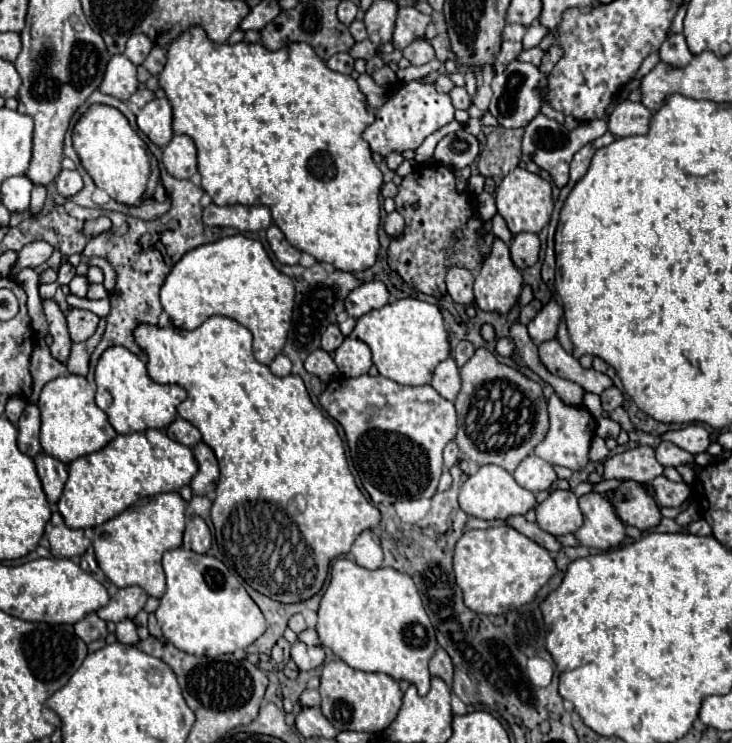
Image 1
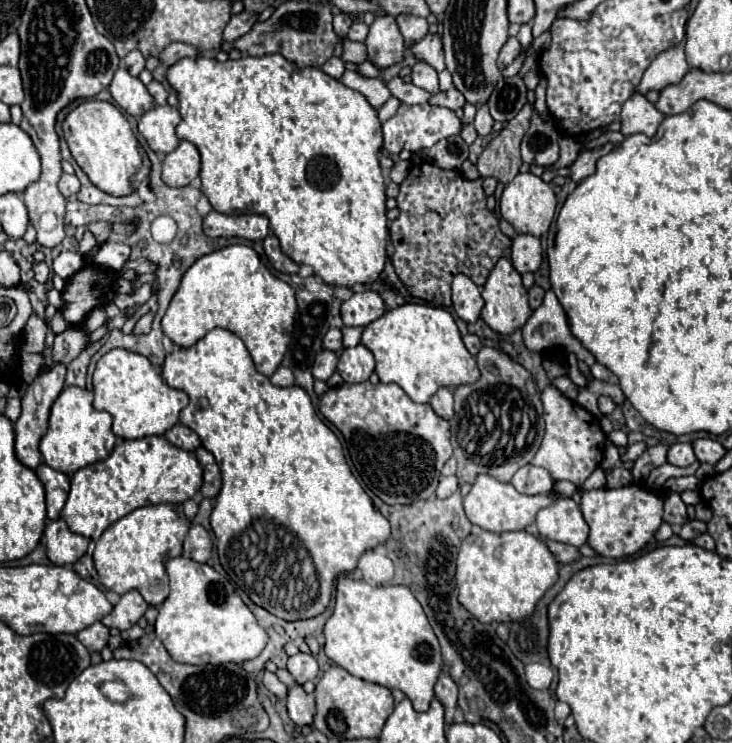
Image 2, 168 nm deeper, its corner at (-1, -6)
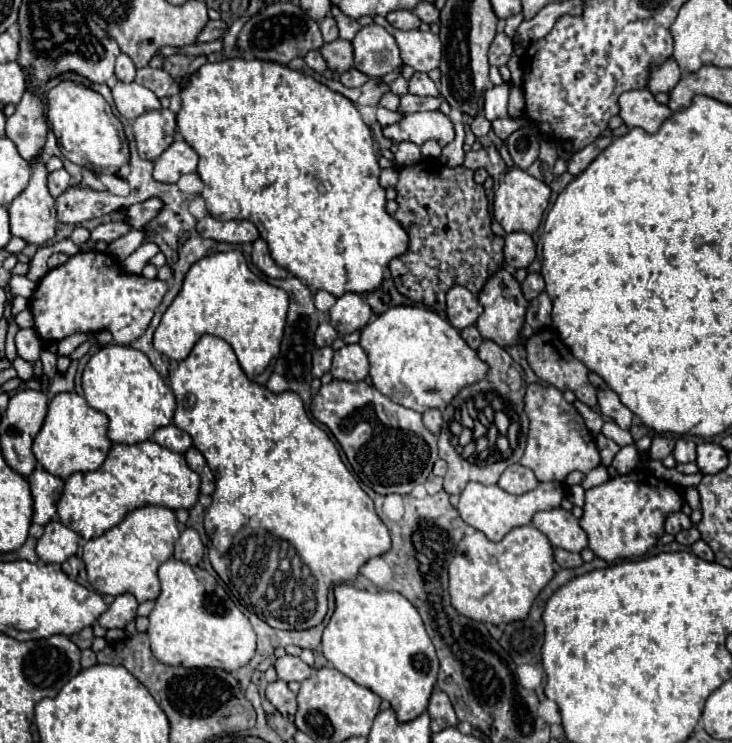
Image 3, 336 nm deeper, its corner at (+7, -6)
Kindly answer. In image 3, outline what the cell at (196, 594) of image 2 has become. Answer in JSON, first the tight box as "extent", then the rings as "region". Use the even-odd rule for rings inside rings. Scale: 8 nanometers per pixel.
{"extent":[149,559,255,671],"region":[[[169,559],[159,567],[161,579],[161,595],[155,601],[155,607],[149,615],[149,641],[153,655],[167,665],[183,665],[183,667],[219,667],[225,671],[237,671],[247,665],[255,655],[255,631],[249,619],[237,609],[237,605],[229,599],[225,589],[211,577],[205,569],[193,567],[189,563]]]}

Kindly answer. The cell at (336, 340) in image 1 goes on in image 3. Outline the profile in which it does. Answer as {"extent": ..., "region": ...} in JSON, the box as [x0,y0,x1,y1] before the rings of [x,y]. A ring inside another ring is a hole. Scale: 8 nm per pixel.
{"extent":[315,321,339,347],"region":[[[323,321],[323,323],[319,325],[317,333],[315,333],[315,343],[317,343],[317,347],[327,347],[327,345],[333,345],[333,341],[335,341],[337,337],[339,337],[337,331],[335,331],[327,321]]]}

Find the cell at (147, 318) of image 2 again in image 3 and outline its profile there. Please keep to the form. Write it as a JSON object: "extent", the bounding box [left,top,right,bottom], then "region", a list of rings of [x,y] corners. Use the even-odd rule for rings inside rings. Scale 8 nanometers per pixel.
{"extent":[31,251,167,345],"region":[[[101,251],[77,253],[77,255],[69,257],[69,261],[63,263],[61,267],[51,269],[43,277],[43,281],[39,281],[39,285],[31,297],[31,309],[35,315],[35,331],[41,339],[59,341],[59,339],[63,339],[71,333],[77,333],[77,331],[95,333],[95,331],[107,329],[113,333],[113,341],[117,345],[127,345],[127,343],[135,341],[139,335],[143,335],[149,321],[153,319],[157,305],[161,303],[165,291],[167,291],[165,281],[159,281],[159,279],[149,281],[141,275],[137,277],[137,275],[123,273],[119,269],[119,261],[115,257],[111,257],[109,253],[101,253]]]}

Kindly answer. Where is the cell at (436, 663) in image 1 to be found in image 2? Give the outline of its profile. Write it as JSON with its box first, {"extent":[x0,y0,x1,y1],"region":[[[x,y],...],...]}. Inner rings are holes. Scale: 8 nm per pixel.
{"extent":[435,673,457,725],"region":[[[441,673],[439,679],[437,679],[435,697],[443,703],[443,707],[445,707],[445,721],[451,725],[455,709],[457,709],[457,685],[447,673]]]}

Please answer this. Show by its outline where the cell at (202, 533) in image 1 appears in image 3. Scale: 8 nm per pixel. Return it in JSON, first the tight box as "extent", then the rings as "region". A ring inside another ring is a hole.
{"extent":[179,527,205,565],"region":[[[191,527],[183,529],[179,543],[181,543],[181,547],[183,547],[183,557],[181,557],[181,561],[185,561],[185,563],[189,563],[189,565],[201,563],[201,559],[203,559],[203,555],[205,555],[205,547],[203,547],[201,537],[199,537],[199,533],[197,533],[195,529],[191,529]]]}

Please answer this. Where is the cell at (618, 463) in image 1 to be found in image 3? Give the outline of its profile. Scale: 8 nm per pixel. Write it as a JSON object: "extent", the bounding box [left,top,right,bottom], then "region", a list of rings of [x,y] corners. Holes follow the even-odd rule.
{"extent":[649,435,673,461],"region":[[[661,435],[653,437],[651,449],[649,449],[649,457],[651,457],[651,459],[663,461],[671,451],[673,451],[673,447],[671,447],[671,439],[669,439],[669,437],[661,437]]]}

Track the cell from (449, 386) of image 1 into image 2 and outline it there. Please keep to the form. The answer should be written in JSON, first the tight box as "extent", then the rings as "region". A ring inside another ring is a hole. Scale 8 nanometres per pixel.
{"extent":[429,387,453,419],"region":[[[441,387],[435,395],[433,395],[433,399],[431,399],[431,403],[429,403],[431,407],[433,407],[433,411],[441,417],[441,419],[451,419],[451,415],[453,415],[453,391],[451,389],[447,389],[447,387]]]}

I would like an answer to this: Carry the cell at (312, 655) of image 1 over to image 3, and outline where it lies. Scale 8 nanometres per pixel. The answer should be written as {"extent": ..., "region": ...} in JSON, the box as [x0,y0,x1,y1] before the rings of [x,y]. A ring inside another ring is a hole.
{"extent":[275,655,313,683],"region":[[[285,655],[285,657],[277,659],[275,669],[277,669],[279,679],[283,679],[287,683],[289,681],[305,681],[313,673],[313,669],[307,663],[303,663],[299,657],[293,657],[293,655]]]}

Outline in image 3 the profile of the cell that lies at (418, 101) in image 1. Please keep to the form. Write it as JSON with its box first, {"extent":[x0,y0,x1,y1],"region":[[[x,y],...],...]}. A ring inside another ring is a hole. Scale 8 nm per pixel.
{"extent":[383,111,455,147],"region":[[[423,111],[423,113],[401,113],[401,121],[395,125],[383,127],[383,135],[393,143],[411,141],[423,145],[429,139],[435,139],[441,147],[453,141],[455,129],[447,115],[441,111]]]}

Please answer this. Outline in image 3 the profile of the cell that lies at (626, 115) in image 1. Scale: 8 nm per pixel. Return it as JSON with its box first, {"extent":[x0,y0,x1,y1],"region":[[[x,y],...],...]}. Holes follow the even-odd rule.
{"extent":[619,89,671,133],"region":[[[647,89],[623,93],[619,97],[619,107],[619,117],[629,129],[641,127],[647,133],[659,131],[661,123],[671,115],[669,107],[657,103]]]}

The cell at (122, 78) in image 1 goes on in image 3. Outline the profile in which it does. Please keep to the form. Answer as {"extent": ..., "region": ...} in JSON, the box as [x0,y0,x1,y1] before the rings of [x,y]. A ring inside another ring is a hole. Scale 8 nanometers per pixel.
{"extent":[111,81,161,119],"region":[[[117,81],[117,85],[111,89],[111,93],[113,93],[113,101],[115,101],[117,111],[125,119],[137,119],[139,115],[161,107],[155,93],[135,81],[133,83]]]}

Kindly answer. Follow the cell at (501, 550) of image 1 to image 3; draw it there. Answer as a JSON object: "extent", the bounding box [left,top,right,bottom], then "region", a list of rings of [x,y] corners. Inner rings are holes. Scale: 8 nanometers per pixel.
{"extent":[449,525,553,625],"region":[[[533,525],[511,529],[501,541],[489,541],[481,531],[459,541],[449,563],[451,605],[467,619],[507,625],[525,619],[539,591],[553,577],[553,545]]]}

